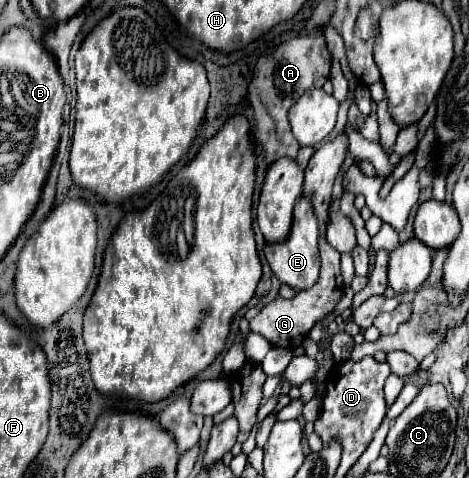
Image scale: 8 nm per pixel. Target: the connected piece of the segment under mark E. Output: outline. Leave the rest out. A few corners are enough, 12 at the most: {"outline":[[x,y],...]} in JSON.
{"outline":[[310,198],[294,206],[284,244],[266,244],[282,284],[310,288],[320,274],[318,218]]}

